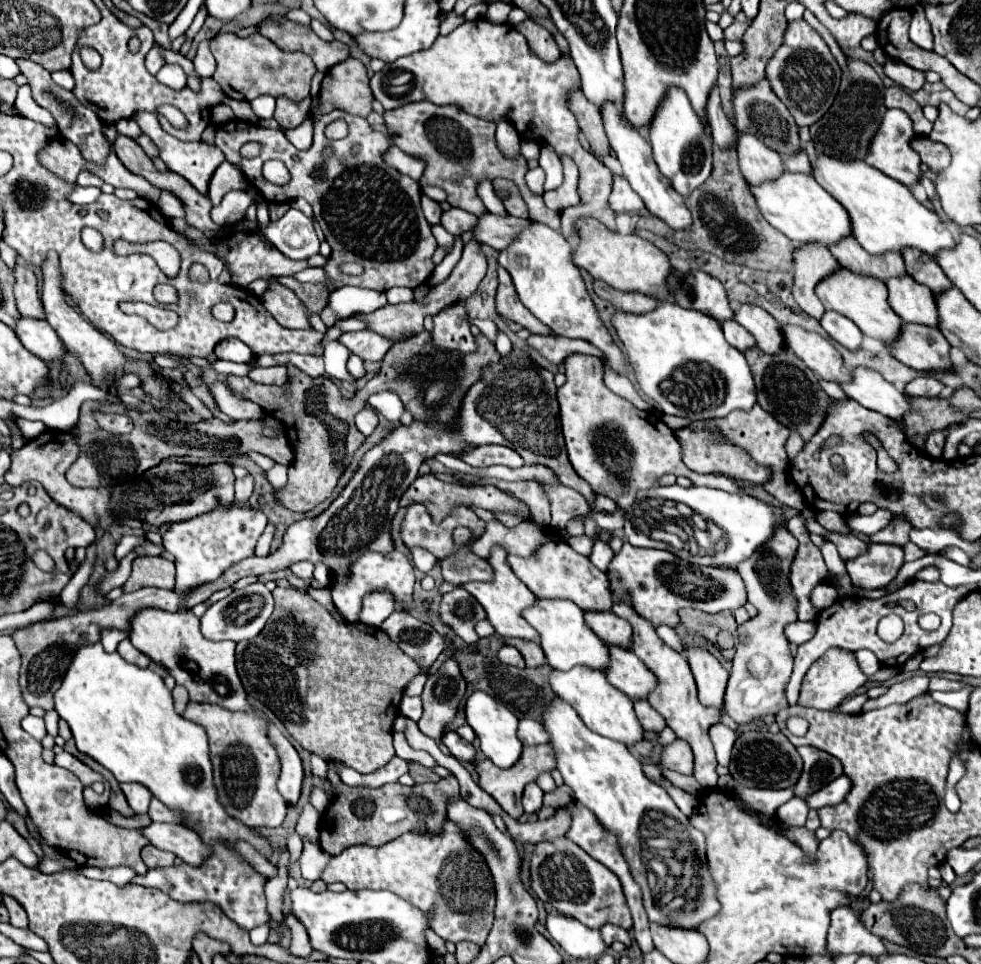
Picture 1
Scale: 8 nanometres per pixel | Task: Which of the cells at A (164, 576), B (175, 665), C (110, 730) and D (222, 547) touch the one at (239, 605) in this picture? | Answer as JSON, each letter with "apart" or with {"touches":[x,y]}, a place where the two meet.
{"A":"apart","B":{"touches":[208,638]},"C":"apart","D":"apart"}

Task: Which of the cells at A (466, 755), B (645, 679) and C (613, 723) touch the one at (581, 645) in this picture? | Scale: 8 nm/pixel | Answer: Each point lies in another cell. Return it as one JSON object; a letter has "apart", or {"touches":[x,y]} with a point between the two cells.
{"A":"apart","B":{"touches":[609,658]},"C":{"touches":[579,666]}}

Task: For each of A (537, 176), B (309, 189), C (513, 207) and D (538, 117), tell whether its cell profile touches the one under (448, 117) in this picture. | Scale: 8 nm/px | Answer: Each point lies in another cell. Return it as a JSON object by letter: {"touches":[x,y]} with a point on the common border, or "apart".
{"A":{"touches":[527,186]},"B":{"touches":[388,136]},"C":{"touches":[518,191]},"D":{"touches":[445,105]}}

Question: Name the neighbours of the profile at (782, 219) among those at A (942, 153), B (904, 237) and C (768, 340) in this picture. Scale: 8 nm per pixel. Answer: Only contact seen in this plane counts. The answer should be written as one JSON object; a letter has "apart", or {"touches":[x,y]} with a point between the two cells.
{"A":"apart","B":{"touches":[835,200]},"C":"apart"}

